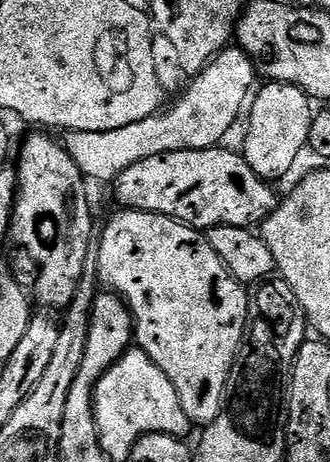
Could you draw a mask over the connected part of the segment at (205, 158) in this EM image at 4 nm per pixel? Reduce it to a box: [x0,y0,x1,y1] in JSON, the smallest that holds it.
[117,147,280,231]

